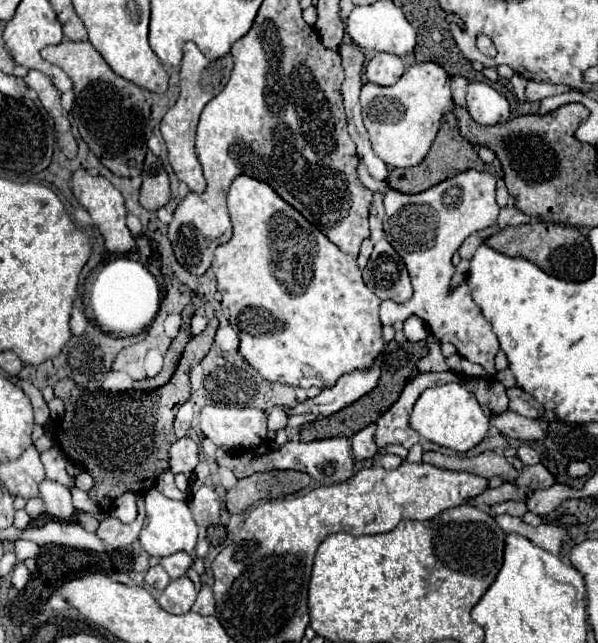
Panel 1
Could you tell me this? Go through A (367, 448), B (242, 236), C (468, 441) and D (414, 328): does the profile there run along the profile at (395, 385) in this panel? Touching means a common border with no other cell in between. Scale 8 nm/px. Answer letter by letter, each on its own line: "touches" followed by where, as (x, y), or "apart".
A: touches (362, 428)
B: touches (382, 351)
C: apart
D: touches (416, 341)

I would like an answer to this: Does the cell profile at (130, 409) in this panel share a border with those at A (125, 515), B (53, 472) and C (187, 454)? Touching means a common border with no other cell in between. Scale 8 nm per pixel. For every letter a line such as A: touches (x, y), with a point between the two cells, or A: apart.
A: touches (120, 495)
B: touches (62, 451)
C: touches (168, 453)

